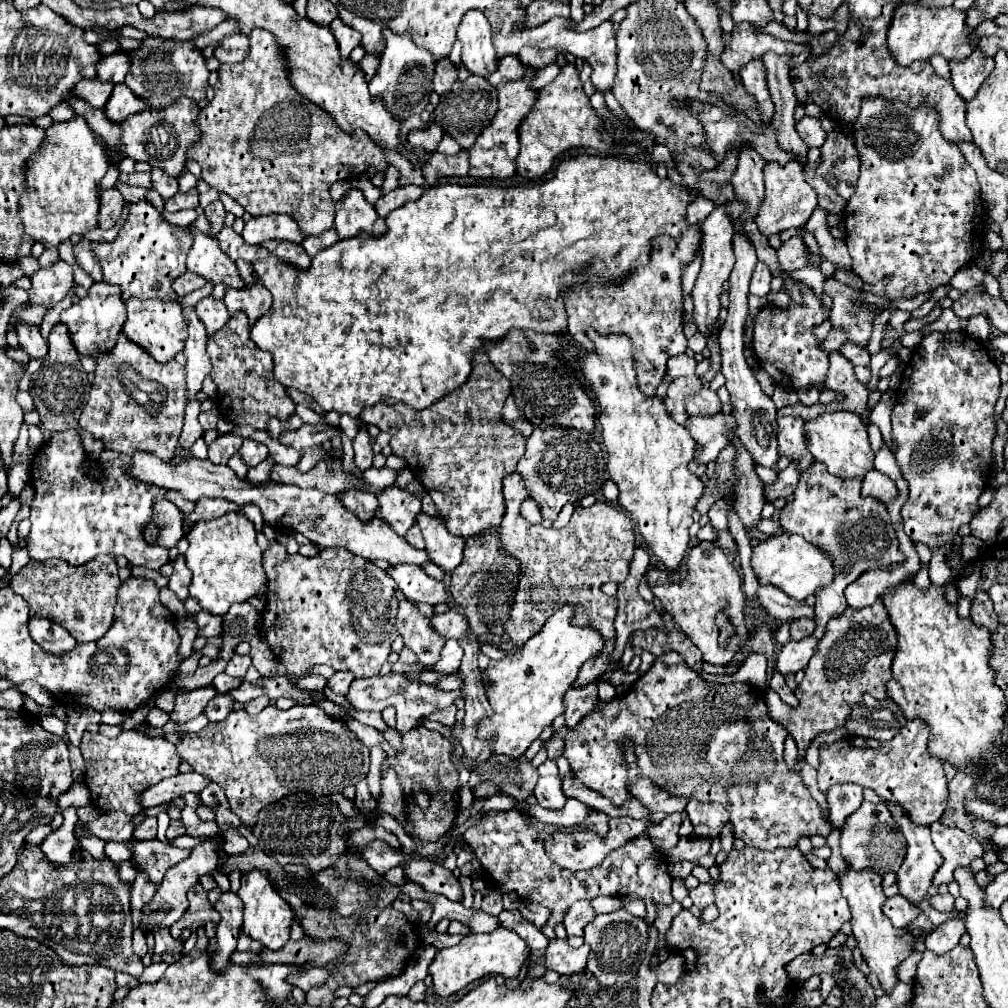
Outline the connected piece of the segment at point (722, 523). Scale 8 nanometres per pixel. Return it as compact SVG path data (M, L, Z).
M720 498L720 500L714 502L714 506L710 508L710 512L708 512L710 524L712 524L716 530L728 530L728 512L730 512L730 508L732 508L732 502L734 502L734 500Z

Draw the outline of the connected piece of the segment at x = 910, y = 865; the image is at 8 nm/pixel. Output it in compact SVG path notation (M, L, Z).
M884 802L888 806L888 810L892 812L892 818L896 820L896 824L900 826L902 834L906 836L906 842L908 842L908 854L900 866L900 870L896 872L898 876L898 888L900 888L900 894L910 900L912 904L918 904L920 900L926 898L926 892L932 884L932 876L934 872L942 866L942 856L940 852L934 848L932 844L932 838L930 838L930 826L920 826L916 822L912 822L912 818L908 818L908 814L904 814L904 810L900 810L900 806L892 806L890 802Z

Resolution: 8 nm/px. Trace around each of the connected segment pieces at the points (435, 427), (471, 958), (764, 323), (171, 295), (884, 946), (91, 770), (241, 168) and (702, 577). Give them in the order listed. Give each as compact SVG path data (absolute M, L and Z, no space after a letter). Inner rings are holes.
M482 350L474 352L472 358L472 372L468 380L456 388L454 392L446 394L432 406L424 410L412 410L410 406L398 402L398 404L386 404L378 402L376 406L370 406L368 410L362 410L360 420L366 424L378 426L382 432L388 432L392 452L408 462L408 468L412 470L414 478L424 486L424 490L430 494L432 502L436 504L436 510L444 516L446 528L462 538L478 536L482 530L500 526L504 516L504 496L502 496L502 478L516 470L518 460L524 454L526 438L508 426L500 414L504 408L504 402L510 394L510 382L500 374L488 356Z
M498 926L488 934L468 934L456 946L438 950L436 958L430 964L430 974L434 978L434 990L440 996L454 994L466 984L484 980L484 976L502 976L504 980L516 980L524 962L530 958L528 944L510 928Z
M805 283L801 284L804 308L793 300L786 310L780 310L773 305L765 306L753 323L752 348L758 356L760 366L774 378L778 386L788 390L824 388L828 374L828 352L818 348L820 340L812 332L816 324L824 322L824 314L814 292Z
M150 202L132 204L130 214L114 242L92 242L94 254L102 262L104 282L118 284L122 288L122 298L158 298L158 300L178 301L171 284L186 272L186 254L190 250L192 236L168 224L160 212Z
M848 868L848 872L844 876L840 876L840 886L842 886L842 894L844 898L848 900L850 904L850 910L852 910L852 934L856 936L858 940L858 948L868 964L868 968L878 976L882 988L886 994L892 992L892 988L898 984L898 974L896 974L896 968L914 952L914 946L918 942L922 942L922 934L914 934L912 928L906 928L906 930L898 930L894 928L888 918L884 916L882 908L884 908L884 902L888 900L882 892L882 886L880 886L882 878L880 874L872 872L872 870L864 870L864 872L852 872Z
M126 730L118 738L106 738L102 734L84 732L82 756L86 760L86 786L90 788L92 802L98 808L106 804L112 810L124 810L126 816L134 816L142 810L140 794L168 776L180 774L180 756L166 738L152 738L140 730Z
M252 30L252 34L248 34L248 40L250 40L250 46L248 46L248 54L244 58L244 62L238 62L238 64L220 64L220 68L218 68L220 80L214 86L216 94L210 100L210 104L206 108L202 108L200 114L198 114L198 128L200 128L202 136L200 136L200 140L196 144L192 144L188 148L186 158L196 160L202 166L202 180L204 182L208 182L218 192L226 192L228 196L232 196L252 216L288 214L288 216L292 216L298 222L298 226L300 226L300 230L302 230L304 236L322 234L324 230L330 230L334 226L335 206L328 191L330 184L338 182L338 180L346 180L346 178L362 174L362 172L368 172L368 170L384 172L384 168L388 168L388 162L384 158L382 148L378 148L376 142L372 142L368 138L368 134L346 134L346 132L338 130L334 118L326 110L322 110L320 106L316 106L314 102L308 102L304 96L298 94L298 90L290 82L290 70L288 70L288 66L284 66L284 56L282 56L284 50L276 50L276 38L272 38L272 34L268 34L268 30Z
M700 542L694 546L686 560L686 578L678 584L670 582L670 570L660 568L648 568L646 582L652 590L652 594L662 602L664 610L674 616L674 622L682 628L682 632L702 650L704 662L722 666L728 664L736 650L746 642L748 626L744 622L744 594L740 588L740 576L736 568L732 566L730 558L718 550L712 542ZM720 610L728 610L732 624L736 626L736 634L730 638L726 648L718 648L718 626L716 626L716 614Z

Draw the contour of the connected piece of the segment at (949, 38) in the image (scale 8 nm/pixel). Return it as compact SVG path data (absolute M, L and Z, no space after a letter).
M918 4L898 6L888 28L888 50L900 66L908 66L916 60L928 60L936 54L944 56L946 60L964 60L974 50L974 46L968 42L970 28L966 28L964 20L966 12L954 10L952 6L940 10L928 10Z

